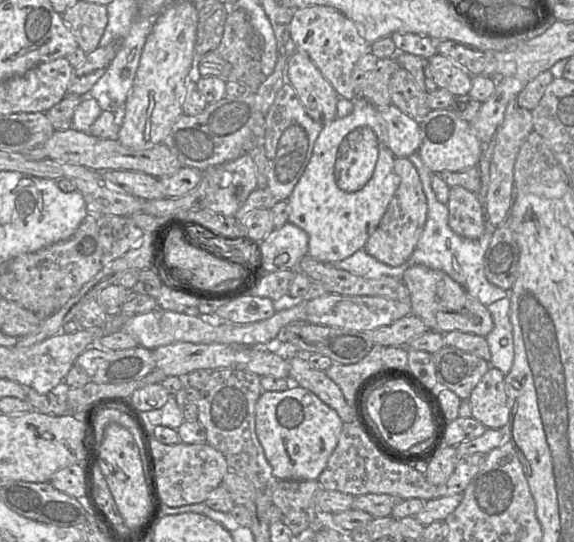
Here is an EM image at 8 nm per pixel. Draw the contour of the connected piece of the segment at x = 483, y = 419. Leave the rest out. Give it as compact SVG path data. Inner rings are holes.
M491 367L474 388L469 398L472 417L487 429L502 429L508 422L510 410L506 394L505 375Z

